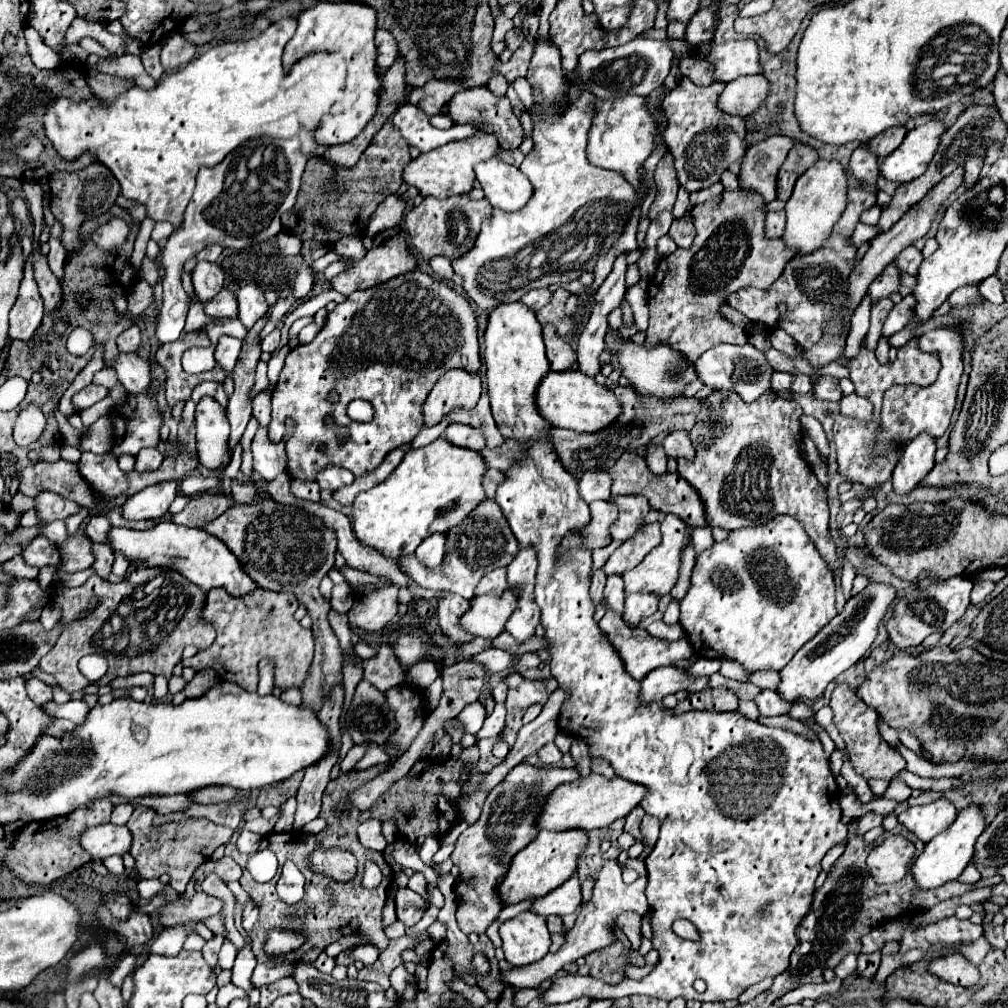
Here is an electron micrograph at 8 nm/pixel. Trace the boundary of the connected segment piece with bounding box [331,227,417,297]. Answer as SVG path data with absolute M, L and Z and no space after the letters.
M395 227L391 231L383 231L375 237L375 247L367 251L367 255L361 259L361 261L353 261L349 271L347 273L341 273L337 277L331 279L331 287L335 291L339 291L341 295L351 295L353 291L359 291L359 289L369 289L369 287L375 287L379 283L385 283L401 273L409 273L417 267L417 257L409 251L407 247L407 239L405 239L405 233Z

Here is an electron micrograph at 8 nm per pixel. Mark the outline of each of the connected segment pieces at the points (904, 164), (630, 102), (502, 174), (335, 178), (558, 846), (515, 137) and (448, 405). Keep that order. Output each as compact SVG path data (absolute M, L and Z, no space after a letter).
M929 121L907 133L905 141L883 159L879 173L893 183L909 183L921 177L933 159L945 127L941 121Z
M627 95L627 99L611 99L611 101L593 97L593 109L595 111L593 111L593 123L591 123L591 129L589 129L589 147L587 147L589 163L593 163L595 167L601 167L601 169L621 173L629 183L633 183L633 187L637 187L637 195L643 195L639 169L643 167L645 159L651 155L651 151L655 147L653 111L647 109L647 101L643 97L639 97L639 95Z
M493 157L477 163L475 177L481 183L485 199L503 211L521 209L533 195L529 179L515 167Z
M389 119L375 139L363 151L359 163L353 169L333 169L319 157L311 157L303 173L301 191L297 195L295 209L283 215L285 229L305 239L329 243L329 247L347 235L361 235L367 229L367 221L387 195L393 195L401 187L401 171L411 161L409 145L401 137L401 131Z
M581 829L561 833L539 831L537 837L511 859L509 871L505 873L505 879L501 879L501 887L497 889L497 895L501 895L501 903L515 905L525 899L539 899L549 891L557 889L577 871L577 861L579 855L585 851L585 845L587 845L587 833Z
M473 87L467 91L459 91L449 101L449 117L455 123L471 123L471 125L477 125L481 131L495 133L501 149L517 149L523 141L523 127L509 105L509 99L507 97L497 99L495 95L491 95L487 87Z
M463 369L447 371L423 405L423 427L441 423L453 409L473 409L481 395L481 377Z

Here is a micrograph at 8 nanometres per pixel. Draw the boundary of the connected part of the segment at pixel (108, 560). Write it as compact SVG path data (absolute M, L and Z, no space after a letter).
M93 543L93 555L95 555L93 571L95 571L99 577L105 579L105 577L111 573L111 565L113 565L113 553L111 553L111 547Z

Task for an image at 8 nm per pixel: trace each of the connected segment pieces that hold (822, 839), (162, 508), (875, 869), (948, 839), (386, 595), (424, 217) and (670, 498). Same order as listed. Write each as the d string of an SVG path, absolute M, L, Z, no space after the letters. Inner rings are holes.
M505 303L499 305L491 315L489 315L489 323L487 323L487 331L485 331L485 365L487 365L487 385L489 385L489 397L491 397L491 409L493 409L493 417L495 423L503 435L503 439L513 439L525 445L525 453L523 457L505 471L505 479L503 483L499 483L497 491L495 491L495 501L499 503L499 507L503 509L509 527L513 531L513 535L519 541L519 547L533 547L537 551L537 585L535 585L535 601L541 609L541 625L545 627L545 639L549 643L547 651L549 651L549 667L551 667L551 675L557 679L559 687L567 691L567 697L561 705L559 717L557 717L557 727L559 731L571 735L571 737L579 737L587 743L589 747L589 757L591 759L603 759L607 761L615 773L627 781L639 783L643 787L647 787L647 795L641 799L641 807L645 809L647 815L655 815L661 819L661 833L659 839L651 851L651 855L645 859L645 867L647 867L647 901L649 907L653 911L653 947L659 951L659 963L657 967L643 979L633 981L633 979L623 979L619 985L611 987L605 981L593 979L593 977L583 977L583 975L565 975L559 977L545 993L543 993L543 1001L547 1005L551 1003L567 1003L573 1001L577 997L591 997L591 999L619 999L619 997L631 997L631 995L651 995L651 997L659 997L659 999L675 999L675 997L683 997L683 999L697 999L697 1001L727 1001L727 999L737 999L747 987L759 983L765 977L775 977L781 975L787 967L789 967L789 957L793 953L793 949L797 947L797 937L795 937L795 929L801 923L801 919L807 915L809 907L811 907L811 899L813 899L813 891L815 891L815 879L821 873L821 859L825 857L825 853L839 845L845 843L847 839L847 825L841 823L841 807L839 807L839 787L835 783L835 777L829 769L829 759L823 751L823 745L819 739L807 739L805 735L793 733L789 729L775 729L775 727L765 727L759 725L747 717L743 717L741 713L715 713L715 711L689 711L689 713L681 713L675 715L669 709L663 709L659 701L653 703L641 703L639 699L639 687L641 683L637 679L633 679L623 663L621 657L617 657L617 651L613 649L613 645L609 643L609 637L601 631L601 627L597 625L597 621L593 619L595 615L595 603L589 597L589 573L593 567L591 561L591 551L589 549L575 549L575 551L559 551L559 545L563 541L563 537L571 531L581 531L585 525L589 525L589 505L579 497L577 491L577 481L573 475L569 475L569 471L565 471L561 467L561 463L557 463L557 455L553 455L553 447L549 447L549 439L545 439L545 431L549 431L549 427L553 427L547 419L543 419L537 411L537 403L535 403L535 393L537 393L537 383L541 383L541 379L549 373L549 361L545 357L545 347L543 347L543 335L541 335L541 325L535 317L535 313L525 307L523 303ZM675 919L687 919L695 925L697 933L699 933L699 941L689 941L689 939L681 939L679 935L673 933L671 925ZM695 979L703 979L707 983L707 991L705 993L697 993L693 989Z
M163 481L157 485L145 487L143 491L137 491L125 501L121 515L129 521L157 519L167 513L175 495L177 495L177 481Z
M887 837L887 841L867 857L867 867L877 883L895 883L907 875L907 865L915 847L905 837Z
M967 807L963 809L955 823L945 829L941 835L933 837L927 845L925 845L925 851L917 857L917 861L913 863L911 867L911 875L913 875L913 881L919 889L937 889L949 881L955 881L963 869L969 865L971 857L973 857L973 845L977 841L977 837L983 833L985 829L985 823L983 823L983 811L977 809L977 807Z
M391 585L387 589L357 595L351 611L347 613L349 623L369 633L381 631L397 613L397 591L399 587Z
M455 195L449 199L435 199L435 197L425 197L421 205L413 207L405 215L405 225L411 237L411 243L415 249L421 253L425 261L429 261L435 255L445 255L449 259L455 259L463 253L467 253L475 237L481 229L481 223L491 215L491 205L481 199L481 201L471 201L467 195Z
M625 453L625 455L621 455L617 459L617 463L611 467L609 473L613 477L613 487L611 487L613 495L645 495L649 499L651 509L655 509L655 511L661 511L665 515L667 513L679 515L679 519L685 519L685 523L693 525L693 527L707 525L703 503L701 503L697 491L679 473L655 475L647 467L645 459L639 457L637 453Z

